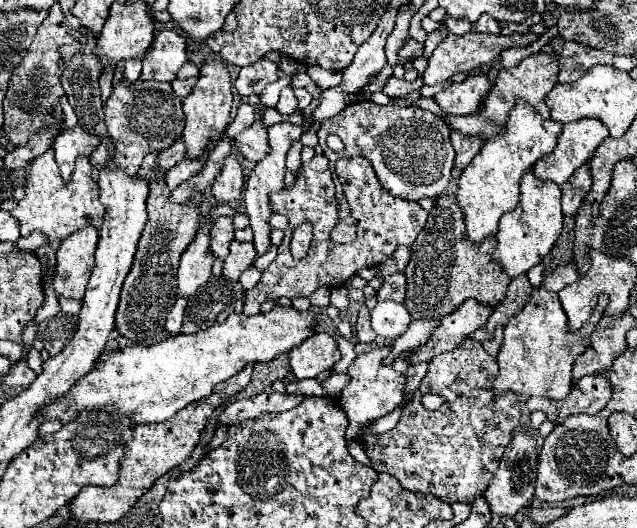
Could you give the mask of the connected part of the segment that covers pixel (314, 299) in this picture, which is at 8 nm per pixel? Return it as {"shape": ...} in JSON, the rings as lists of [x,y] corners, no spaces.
{"shape":[[[317,288],[317,290],[309,296],[309,300],[311,300],[313,306],[327,308],[327,306],[329,306],[329,288]]]}

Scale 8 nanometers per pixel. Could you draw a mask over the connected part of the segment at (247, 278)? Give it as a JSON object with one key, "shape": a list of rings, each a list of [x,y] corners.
{"shape":[[[251,266],[251,268],[247,268],[245,272],[243,272],[243,276],[241,276],[241,286],[243,286],[243,290],[247,292],[249,288],[253,288],[257,282],[259,282],[259,278],[261,278],[261,272],[255,268],[255,266]]]}

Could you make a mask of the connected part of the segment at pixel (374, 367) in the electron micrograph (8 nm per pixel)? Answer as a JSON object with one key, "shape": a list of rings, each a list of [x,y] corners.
{"shape":[[[389,346],[361,354],[355,358],[355,362],[347,370],[347,374],[351,376],[351,382],[341,390],[341,394],[337,398],[339,406],[345,410],[345,414],[349,418],[349,426],[345,432],[347,442],[359,442],[359,432],[363,430],[363,426],[367,426],[375,418],[381,418],[381,416],[393,412],[403,402],[405,376],[395,372],[391,366],[381,364],[381,360],[387,354],[389,354]]]}

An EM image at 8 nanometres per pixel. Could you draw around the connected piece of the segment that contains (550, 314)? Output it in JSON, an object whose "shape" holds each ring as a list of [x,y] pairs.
{"shape":[[[531,292],[531,300],[525,304],[523,312],[513,316],[505,326],[505,340],[501,344],[497,364],[499,374],[493,380],[493,392],[515,392],[519,396],[531,398],[541,396],[549,400],[563,400],[571,392],[571,366],[575,358],[587,348],[589,336],[607,308],[607,296],[599,298],[599,304],[591,312],[591,318],[583,328],[569,332],[567,316],[559,304],[557,294],[553,292]]]}

